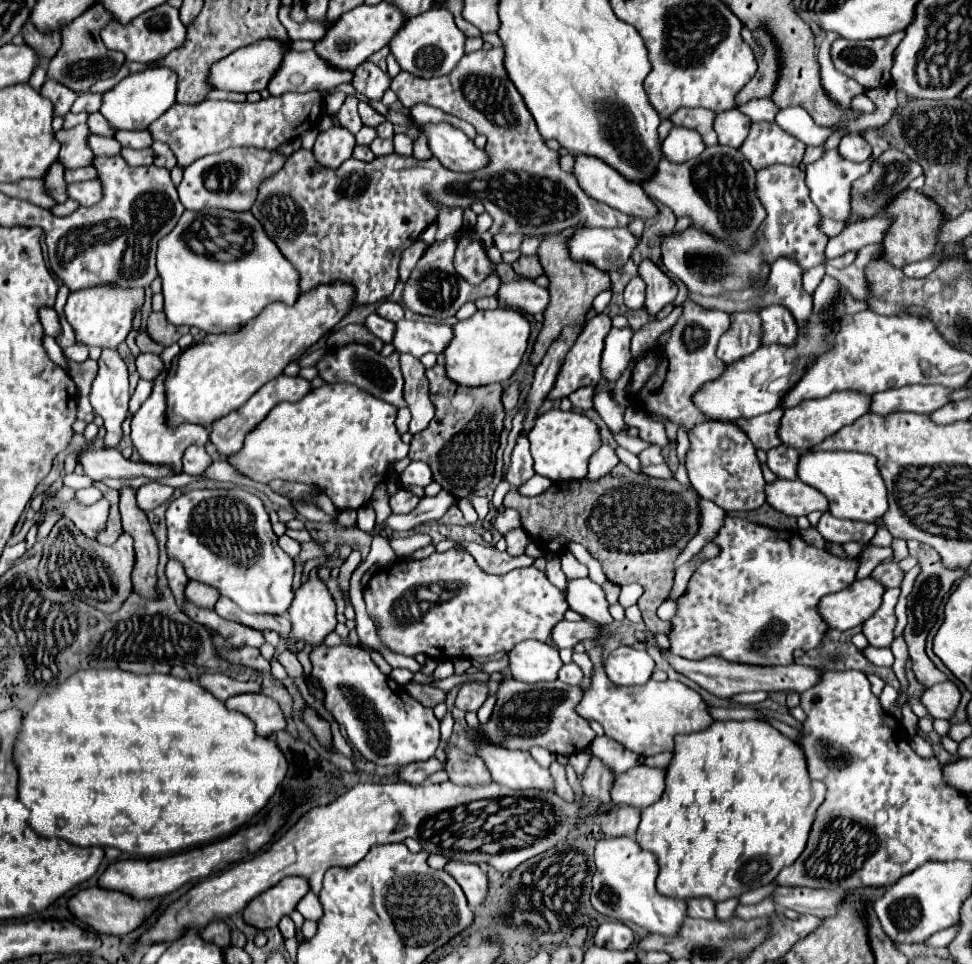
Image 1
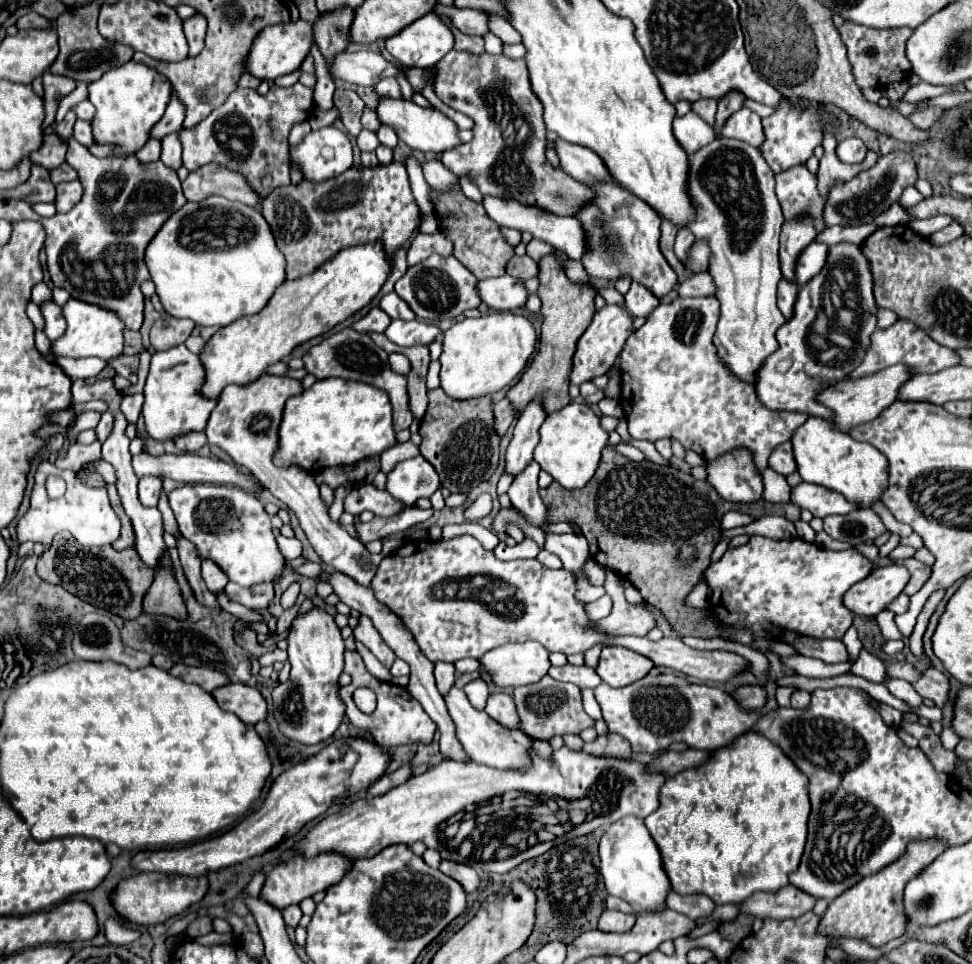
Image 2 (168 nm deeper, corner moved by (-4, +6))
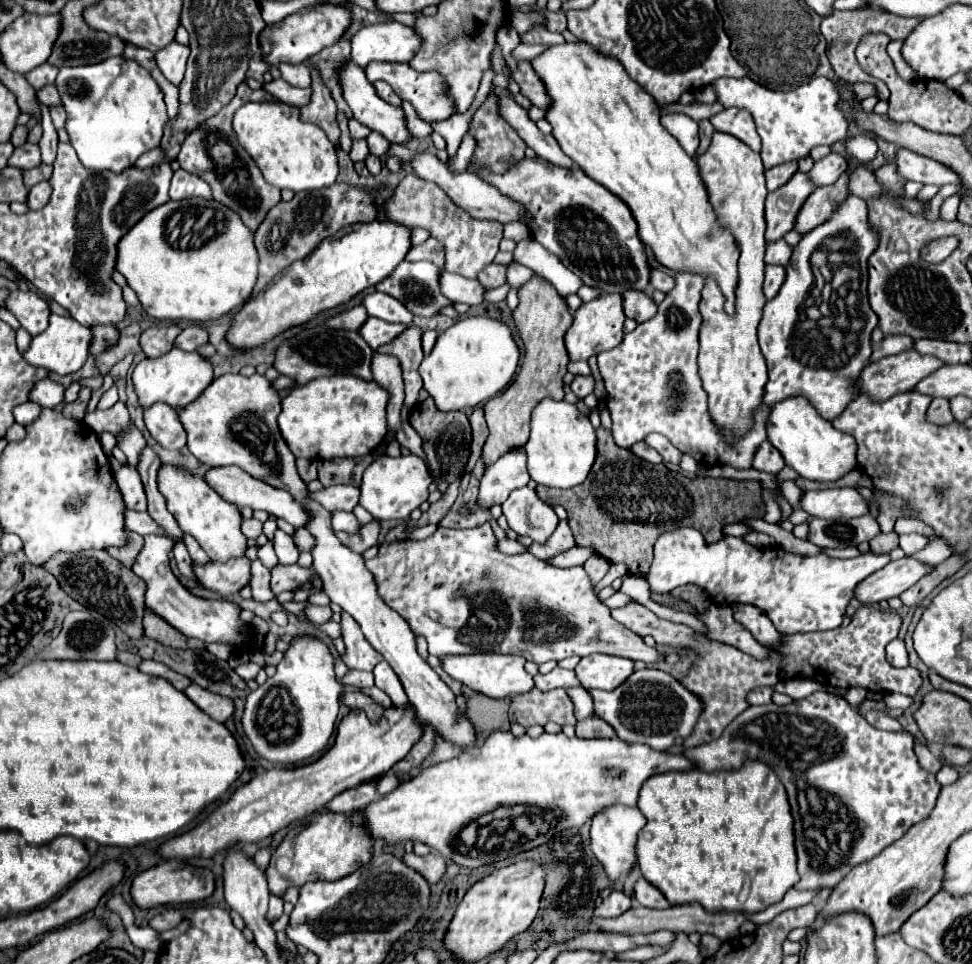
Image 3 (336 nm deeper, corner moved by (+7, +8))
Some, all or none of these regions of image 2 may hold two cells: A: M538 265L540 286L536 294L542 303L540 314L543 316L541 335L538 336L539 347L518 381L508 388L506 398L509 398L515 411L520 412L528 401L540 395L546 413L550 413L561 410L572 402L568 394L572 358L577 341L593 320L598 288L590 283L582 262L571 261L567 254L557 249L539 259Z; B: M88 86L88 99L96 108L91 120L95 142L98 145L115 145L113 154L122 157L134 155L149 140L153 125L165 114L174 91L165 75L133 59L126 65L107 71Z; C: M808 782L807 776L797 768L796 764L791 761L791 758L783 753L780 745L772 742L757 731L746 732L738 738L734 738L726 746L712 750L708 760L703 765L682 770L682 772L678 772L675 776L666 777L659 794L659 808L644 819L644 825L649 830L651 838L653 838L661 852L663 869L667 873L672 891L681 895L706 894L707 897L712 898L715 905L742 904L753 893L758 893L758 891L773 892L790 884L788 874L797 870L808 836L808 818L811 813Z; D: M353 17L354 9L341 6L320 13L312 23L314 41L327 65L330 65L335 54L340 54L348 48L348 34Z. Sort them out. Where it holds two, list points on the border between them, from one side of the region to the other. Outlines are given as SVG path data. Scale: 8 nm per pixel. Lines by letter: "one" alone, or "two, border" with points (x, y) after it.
A: two, border (569, 259), (564, 264), (566, 273), (576, 282), (589, 283)
B: one
C: one
D: one

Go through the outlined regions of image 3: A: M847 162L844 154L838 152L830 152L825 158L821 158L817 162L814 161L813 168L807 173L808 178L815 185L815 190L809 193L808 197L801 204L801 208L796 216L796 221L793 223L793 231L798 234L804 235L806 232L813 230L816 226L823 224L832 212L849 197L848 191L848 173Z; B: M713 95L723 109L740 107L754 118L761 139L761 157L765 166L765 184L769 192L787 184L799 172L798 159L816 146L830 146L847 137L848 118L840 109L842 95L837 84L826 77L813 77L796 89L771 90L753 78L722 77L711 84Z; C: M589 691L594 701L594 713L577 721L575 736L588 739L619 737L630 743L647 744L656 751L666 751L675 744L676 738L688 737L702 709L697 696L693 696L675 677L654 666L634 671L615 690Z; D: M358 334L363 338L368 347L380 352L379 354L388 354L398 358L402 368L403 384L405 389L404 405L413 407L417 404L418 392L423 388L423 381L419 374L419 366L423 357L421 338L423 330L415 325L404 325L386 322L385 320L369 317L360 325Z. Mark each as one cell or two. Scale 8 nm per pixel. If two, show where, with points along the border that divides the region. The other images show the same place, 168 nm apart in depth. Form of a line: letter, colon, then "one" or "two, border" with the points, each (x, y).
A: two, border (845, 171), (828, 186), (815, 189)
B: two, border (796, 161), (784, 161), (765, 169)
C: two, border (594, 713), (601, 717), (615, 731), (617, 736)
D: two, border (407, 326), (391, 339), (377, 350)

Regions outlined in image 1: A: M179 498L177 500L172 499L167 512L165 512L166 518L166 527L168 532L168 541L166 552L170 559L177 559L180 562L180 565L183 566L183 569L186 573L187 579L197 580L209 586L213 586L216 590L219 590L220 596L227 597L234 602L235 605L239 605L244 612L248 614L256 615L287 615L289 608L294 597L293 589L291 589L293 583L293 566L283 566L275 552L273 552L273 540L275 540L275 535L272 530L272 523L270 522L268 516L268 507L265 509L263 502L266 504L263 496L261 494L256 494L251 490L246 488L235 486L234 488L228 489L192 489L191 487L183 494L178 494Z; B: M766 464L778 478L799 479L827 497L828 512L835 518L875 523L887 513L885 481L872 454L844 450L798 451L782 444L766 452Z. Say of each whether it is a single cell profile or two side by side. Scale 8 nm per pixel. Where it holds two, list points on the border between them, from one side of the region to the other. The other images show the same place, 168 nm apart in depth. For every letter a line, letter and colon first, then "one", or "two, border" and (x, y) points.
A: one
B: two, border (800, 451), (796, 466), (797, 478)

